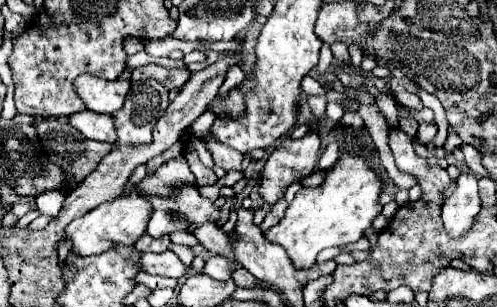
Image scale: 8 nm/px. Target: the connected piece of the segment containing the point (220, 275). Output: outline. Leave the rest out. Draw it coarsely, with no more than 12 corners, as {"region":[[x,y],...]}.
{"region":[[213,256],[203,272],[217,280],[229,280],[231,272],[241,268],[237,262]]}

